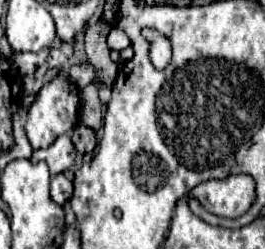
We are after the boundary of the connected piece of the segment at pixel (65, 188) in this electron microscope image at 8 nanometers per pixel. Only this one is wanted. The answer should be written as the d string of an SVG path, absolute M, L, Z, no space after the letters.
M53 175L51 177L51 199L59 205L63 205L65 201L69 201L73 195L73 183L63 175Z

